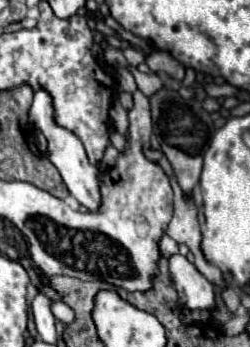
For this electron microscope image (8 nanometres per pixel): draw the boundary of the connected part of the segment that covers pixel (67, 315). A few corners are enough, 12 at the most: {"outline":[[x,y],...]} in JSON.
{"outline":[[53,302],[51,312],[67,326],[75,320],[73,310],[63,302]]}

